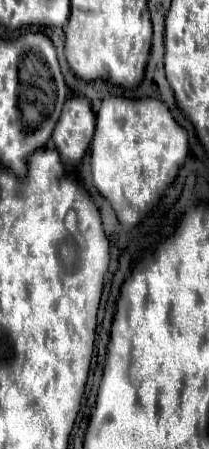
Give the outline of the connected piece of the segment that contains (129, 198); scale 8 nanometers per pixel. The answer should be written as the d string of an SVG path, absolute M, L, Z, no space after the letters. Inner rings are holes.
M107 97L101 101L101 107L96 113L95 135L91 143L91 171L93 183L99 193L111 201L119 223L125 229L135 227L149 209L159 201L167 185L177 175L189 153L187 131L173 119L169 107L153 97L147 99L127 99L127 97Z

